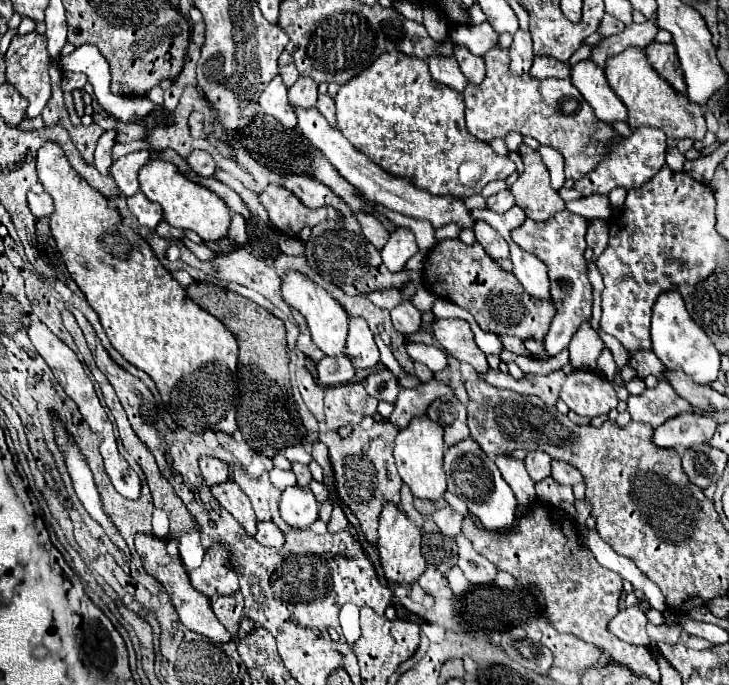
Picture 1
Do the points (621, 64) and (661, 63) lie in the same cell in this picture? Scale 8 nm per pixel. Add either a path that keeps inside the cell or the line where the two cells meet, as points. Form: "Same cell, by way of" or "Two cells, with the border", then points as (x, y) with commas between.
Two cells, with the border (644, 50), (647, 62), (650, 63), (652, 69), (658, 75), (661, 75), (662, 79), (667, 81), (676, 93), (686, 94)

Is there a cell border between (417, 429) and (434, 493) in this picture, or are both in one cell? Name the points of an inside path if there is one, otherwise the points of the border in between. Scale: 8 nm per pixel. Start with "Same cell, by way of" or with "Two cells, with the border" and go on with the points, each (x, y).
Same cell, by way of (422, 476)

